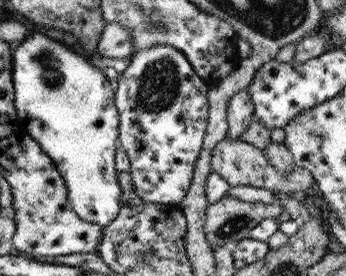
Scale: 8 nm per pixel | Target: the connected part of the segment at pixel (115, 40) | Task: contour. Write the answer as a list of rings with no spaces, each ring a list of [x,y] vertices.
[[[116,21],[105,24],[96,43],[96,53],[113,60],[126,58],[132,50],[130,33]]]

